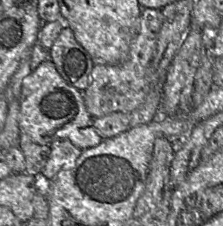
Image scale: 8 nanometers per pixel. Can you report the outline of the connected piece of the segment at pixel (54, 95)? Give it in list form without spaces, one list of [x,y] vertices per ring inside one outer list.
[[[50,59],[43,61],[24,79],[19,104],[20,135],[29,137],[37,144],[49,145],[54,140],[66,139],[86,150],[103,141],[93,126],[94,118],[86,109],[83,92],[69,85]]]

